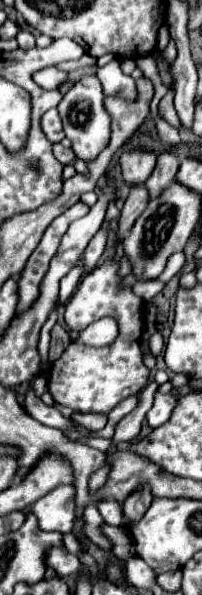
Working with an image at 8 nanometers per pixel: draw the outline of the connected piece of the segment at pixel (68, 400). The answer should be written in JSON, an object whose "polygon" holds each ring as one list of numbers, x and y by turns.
{"polygon":[[113,259,85,275,65,307,65,323,69,331,83,331,89,323,101,317,113,317,117,321,119,335,115,343,102,348,75,343,51,367,49,393,59,405,73,411,109,413,121,399,139,393,149,381,151,371,143,363,139,345,143,333,143,299,139,299,131,287,123,285,119,264]]}

